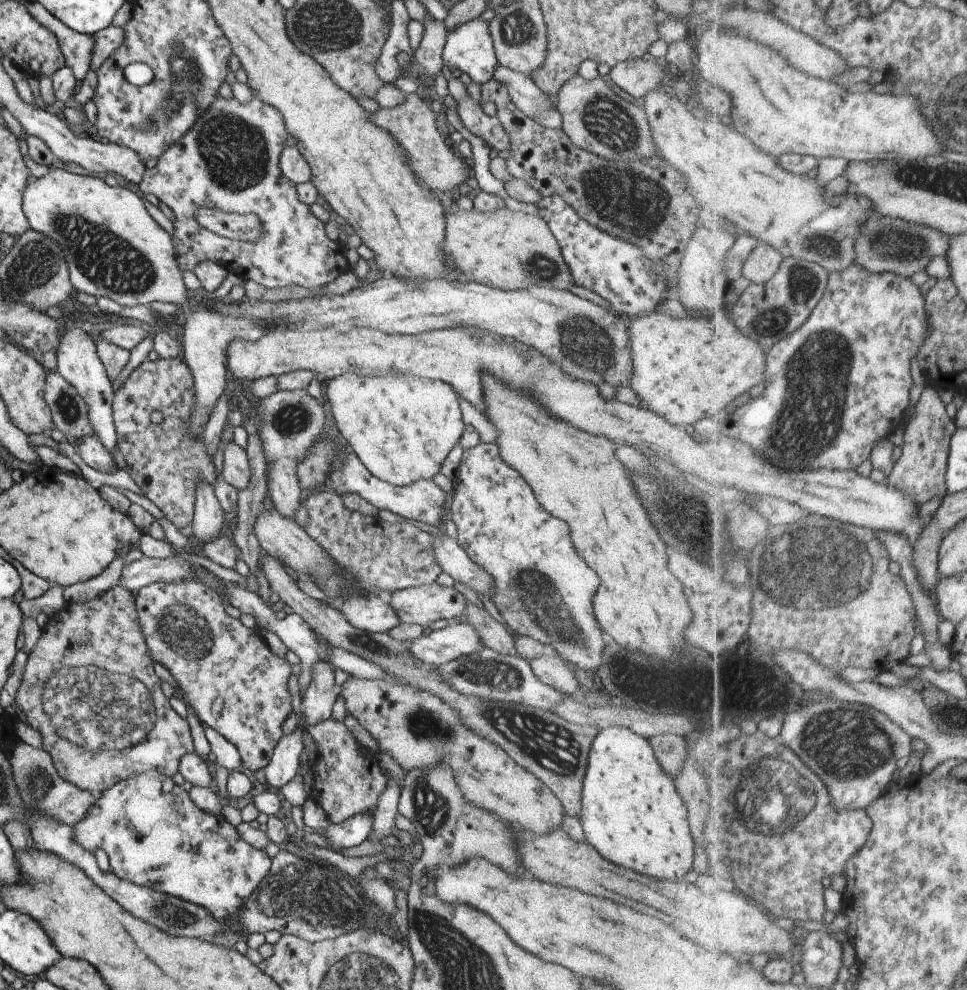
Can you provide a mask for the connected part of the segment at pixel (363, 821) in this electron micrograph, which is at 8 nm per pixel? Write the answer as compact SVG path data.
M365 811L359 814L354 814L348 819L340 823L330 823L324 835L329 844L333 844L337 848L349 848L361 844L369 836L374 823L374 816Z

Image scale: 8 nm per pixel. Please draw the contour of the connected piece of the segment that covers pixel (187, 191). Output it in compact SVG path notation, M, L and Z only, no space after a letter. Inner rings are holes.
M217 95L214 102L204 110L202 115L199 118L195 119L194 125L178 140L175 141L173 145L169 147L169 150L163 152L161 156L152 161L147 165L147 170L143 173L143 178L141 183L138 184L138 188L143 194L153 194L159 202L167 205L167 208L173 212L172 221L172 243L174 244L174 252L176 254L176 263L181 272L183 271L192 271L197 263L201 261L211 261L212 263L221 264L227 271L232 272L233 274L243 277L244 281L249 279L254 280L257 284L261 284L265 288L283 288L283 286L297 285L302 286L303 288L317 290L320 286L325 286L327 283L335 280L337 276L343 274L349 270L348 263L345 259L345 248L342 243L339 241L331 241L324 231L324 224L319 221L313 214L309 211L309 208L306 204L299 202L299 199L296 195L295 187L291 181L288 181L285 178L278 167L278 158L280 157L280 152L285 146L285 126L281 122L281 116L267 104L261 104L255 96L250 98L249 102L246 104L241 104L234 100L233 97L229 99L223 99ZM200 208L206 209L217 209L224 213L237 213L244 215L247 213L256 214L261 221L262 227L264 228L263 239L255 241L254 243L248 243L245 241L236 241L231 240L211 231L205 230L196 220L194 215L196 211Z

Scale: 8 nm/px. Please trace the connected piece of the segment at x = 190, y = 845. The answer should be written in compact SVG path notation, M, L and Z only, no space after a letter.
M150 770L120 780L104 790L89 807L86 816L72 826L73 840L91 852L101 848L107 854L109 871L117 878L139 886L151 887L160 893L203 907L217 923L229 921L224 931L215 933L207 942L234 950L235 943L241 937L245 939L245 936L242 936L240 918L235 916L240 909L243 910L248 897L263 882L271 861L264 849L256 849L241 838L228 843L225 836L221 836L219 832L220 821L220 817L199 810L199 807L191 802L188 792L174 784L171 777Z

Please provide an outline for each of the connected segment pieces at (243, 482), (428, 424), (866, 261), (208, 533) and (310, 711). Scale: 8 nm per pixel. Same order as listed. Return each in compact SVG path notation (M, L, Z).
M231 441L223 450L222 478L240 491L247 488L249 477L246 452Z
M345 373L332 378L325 388L331 416L347 446L371 476L392 485L405 486L418 480L429 481L437 472L449 450L458 444L465 428L456 392L444 382L412 375L361 377Z
M881 215L873 216L866 222L862 234L856 241L856 254L858 256L856 262L871 272L882 273L889 271L910 277L915 272L927 270L933 256L945 257L950 247L951 237L931 227Z
M200 481L195 493L194 515L190 524L191 540L195 543L210 543L223 530L223 511L213 495L211 486Z
M317 660L310 668L310 681L301 696L300 710L306 716L306 726L330 717L331 707L338 696L332 664Z

